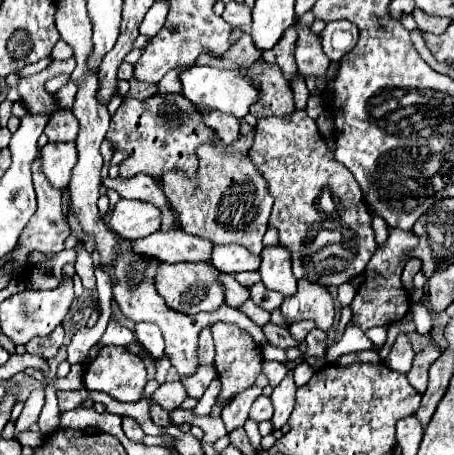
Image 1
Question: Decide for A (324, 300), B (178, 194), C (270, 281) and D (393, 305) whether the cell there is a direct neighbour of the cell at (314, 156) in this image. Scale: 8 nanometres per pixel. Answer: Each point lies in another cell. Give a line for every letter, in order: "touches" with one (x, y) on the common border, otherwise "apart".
A: touches (312, 282)
B: touches (267, 185)
C: touches (290, 260)
D: touches (369, 260)

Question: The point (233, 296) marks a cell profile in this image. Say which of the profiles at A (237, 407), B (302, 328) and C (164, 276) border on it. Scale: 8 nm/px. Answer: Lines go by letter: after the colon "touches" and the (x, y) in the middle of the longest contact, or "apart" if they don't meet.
A: apart
B: apart
C: touches (222, 286)

